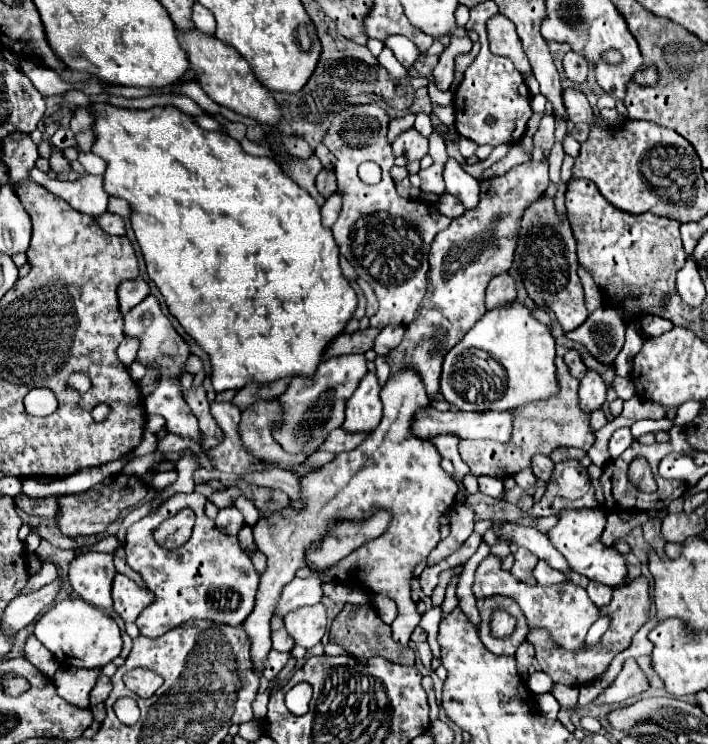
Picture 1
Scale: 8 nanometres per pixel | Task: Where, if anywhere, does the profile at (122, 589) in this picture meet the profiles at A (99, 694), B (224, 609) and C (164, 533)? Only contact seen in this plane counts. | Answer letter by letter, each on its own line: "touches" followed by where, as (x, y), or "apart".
A: apart
B: touches (151, 604)
C: apart

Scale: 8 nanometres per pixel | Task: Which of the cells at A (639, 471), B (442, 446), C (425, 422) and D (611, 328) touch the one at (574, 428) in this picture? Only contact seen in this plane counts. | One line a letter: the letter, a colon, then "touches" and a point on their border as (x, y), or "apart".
A: apart
B: touches (462, 457)
C: touches (492, 439)
D: apart

